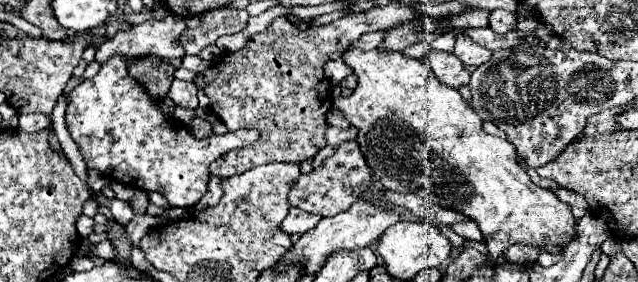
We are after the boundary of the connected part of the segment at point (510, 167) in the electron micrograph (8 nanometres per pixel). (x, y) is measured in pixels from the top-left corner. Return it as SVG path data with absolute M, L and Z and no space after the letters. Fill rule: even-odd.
M348 48L344 54L342 54L342 60L354 70L356 78L358 78L358 86L354 88L354 92L344 99L333 99L332 107L344 112L344 116L348 118L348 122L352 126L356 126L360 132L358 132L358 138L356 142L360 144L360 150L368 162L368 166L372 168L374 176L384 184L386 190L394 190L394 192L412 192L412 194L420 194L424 198L432 198L434 196L434 204L442 206L442 208L450 208L450 210L456 210L456 212L462 212L466 216L470 216L472 220L476 220L476 224L480 226L484 238L486 238L486 248L488 248L488 254L492 258L498 258L502 256L502 252L512 246L512 244L532 244L532 246L540 246L542 250L548 250L548 252L560 252L564 250L564 246L572 240L574 236L574 228L576 228L576 218L570 214L570 208L558 200L556 194L552 194L550 190L544 190L540 186L536 186L530 176L526 174L526 170L522 170L518 164L516 164L516 150L514 146L506 140L506 138L496 138L496 136L490 136L484 132L482 128L482 120L480 116L472 110L472 106L458 94L458 90L442 84L434 72L428 68L426 62L418 60L418 58L408 58L406 54L402 52L392 52L392 50L360 50L360 48Z

